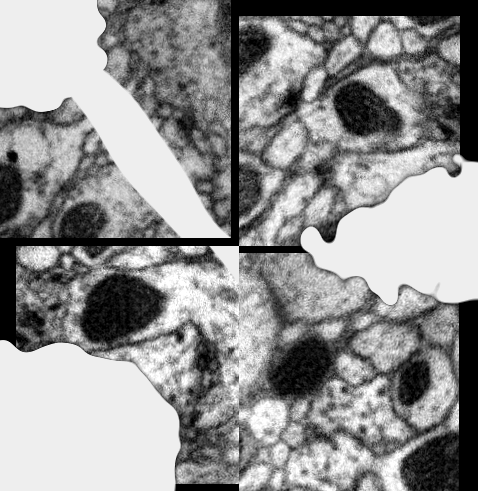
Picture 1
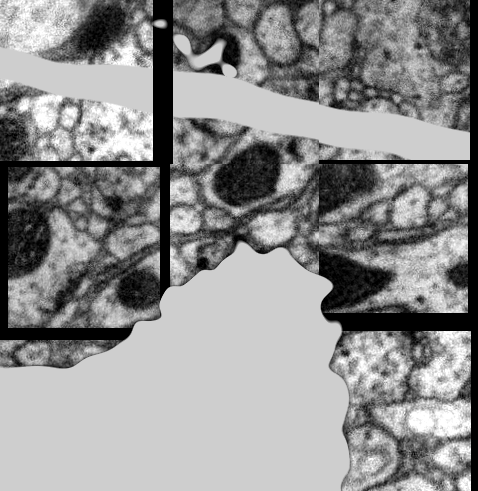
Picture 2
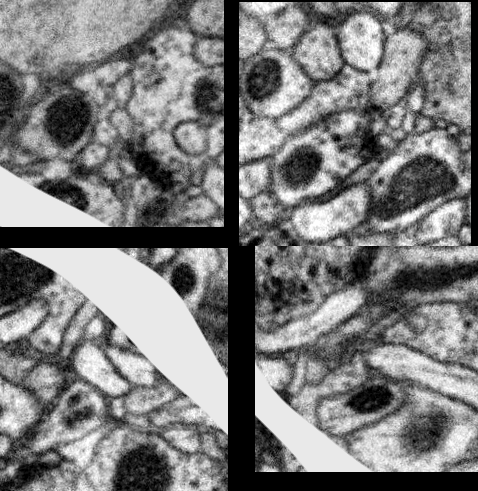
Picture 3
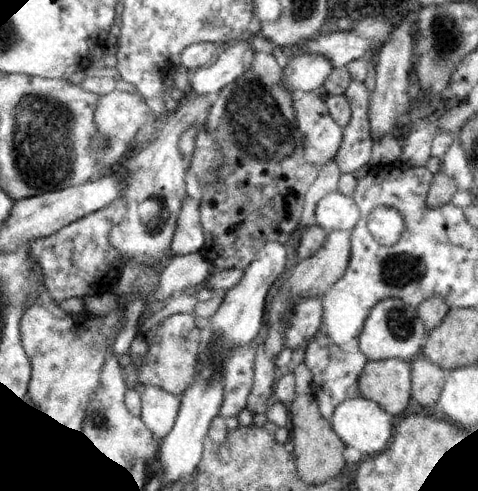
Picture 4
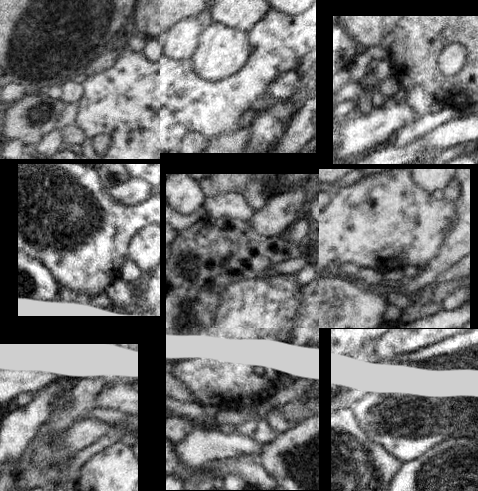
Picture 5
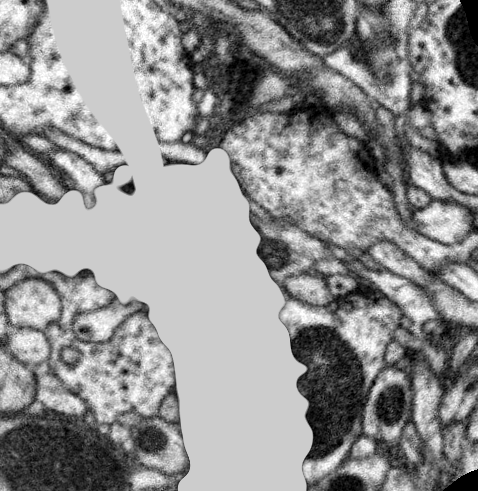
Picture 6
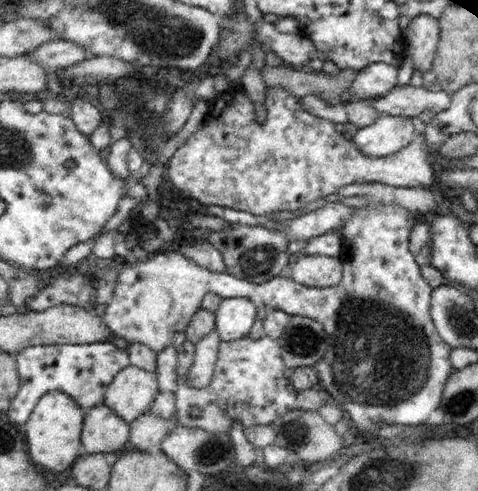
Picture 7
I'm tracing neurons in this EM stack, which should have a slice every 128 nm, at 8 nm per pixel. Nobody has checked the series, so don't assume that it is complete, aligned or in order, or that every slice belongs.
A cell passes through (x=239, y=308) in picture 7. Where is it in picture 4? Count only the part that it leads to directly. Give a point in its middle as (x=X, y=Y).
(x=335, y=210)

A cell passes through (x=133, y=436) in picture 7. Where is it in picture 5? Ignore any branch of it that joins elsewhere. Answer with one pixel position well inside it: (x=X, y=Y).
(x=182, y=41)

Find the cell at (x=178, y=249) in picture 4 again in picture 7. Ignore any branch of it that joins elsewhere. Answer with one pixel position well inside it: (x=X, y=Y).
(x=58, y=192)

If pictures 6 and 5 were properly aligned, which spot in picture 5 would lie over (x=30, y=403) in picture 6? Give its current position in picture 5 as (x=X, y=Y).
(x=141, y=18)

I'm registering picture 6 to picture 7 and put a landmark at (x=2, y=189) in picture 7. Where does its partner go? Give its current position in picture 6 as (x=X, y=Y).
(x=29, y=61)

